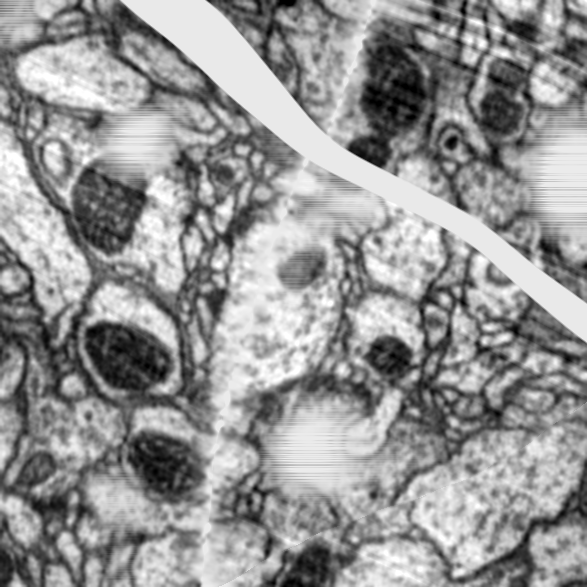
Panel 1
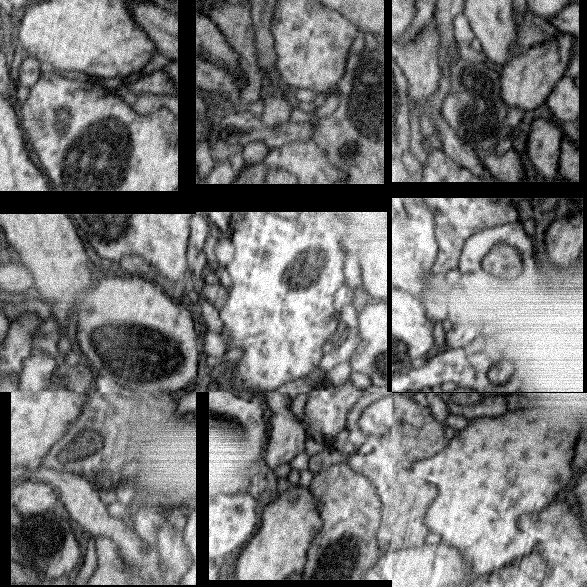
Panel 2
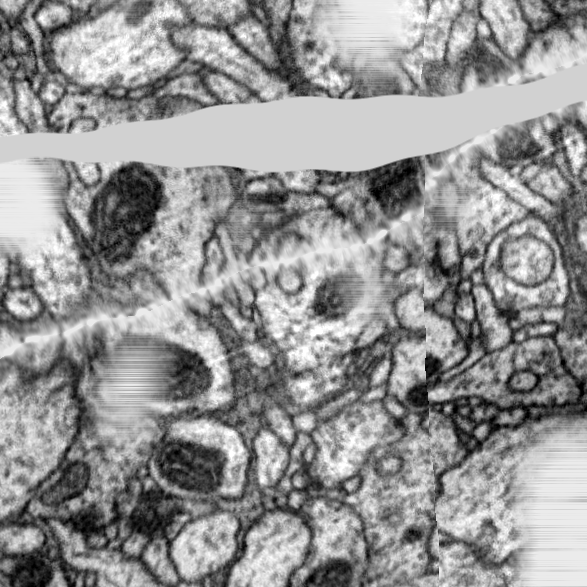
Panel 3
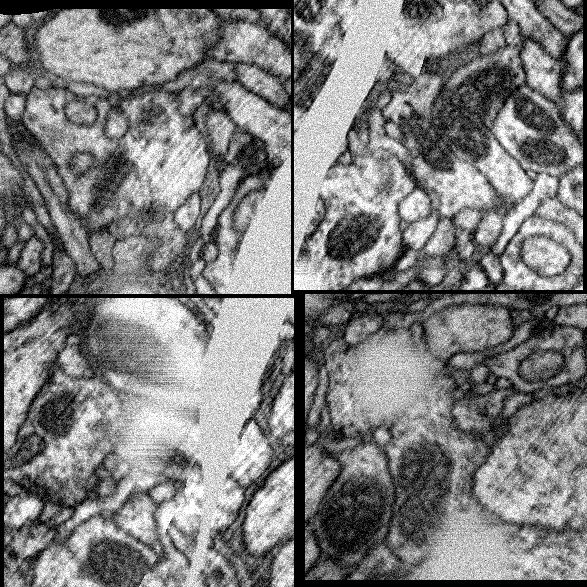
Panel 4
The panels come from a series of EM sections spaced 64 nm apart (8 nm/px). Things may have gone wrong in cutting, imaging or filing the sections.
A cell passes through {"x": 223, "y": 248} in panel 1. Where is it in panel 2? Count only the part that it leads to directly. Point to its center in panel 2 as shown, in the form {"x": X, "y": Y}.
{"x": 225, "y": 252}

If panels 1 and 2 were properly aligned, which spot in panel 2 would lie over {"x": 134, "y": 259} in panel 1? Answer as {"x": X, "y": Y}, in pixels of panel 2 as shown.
{"x": 138, "y": 254}

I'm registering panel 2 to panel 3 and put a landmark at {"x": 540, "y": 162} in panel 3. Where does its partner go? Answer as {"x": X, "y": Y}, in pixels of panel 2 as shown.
{"x": 510, "y": 147}

